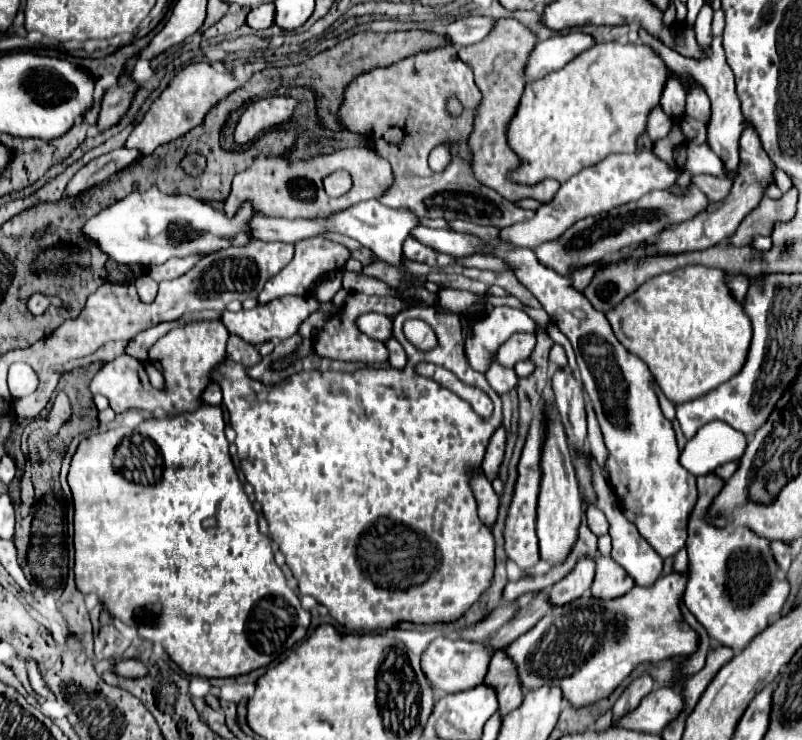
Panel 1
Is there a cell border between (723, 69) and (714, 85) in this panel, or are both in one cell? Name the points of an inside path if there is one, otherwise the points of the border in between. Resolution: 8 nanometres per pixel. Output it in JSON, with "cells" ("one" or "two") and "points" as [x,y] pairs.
{"cells":"one","points":[[712,80]]}

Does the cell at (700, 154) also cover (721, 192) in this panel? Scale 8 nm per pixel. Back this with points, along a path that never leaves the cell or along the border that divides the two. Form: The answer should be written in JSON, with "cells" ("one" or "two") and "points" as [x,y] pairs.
{"cells":"two","points":[[691,184],[691,178],[699,174],[710,174],[713,176],[720,176],[725,178],[728,177]]}

